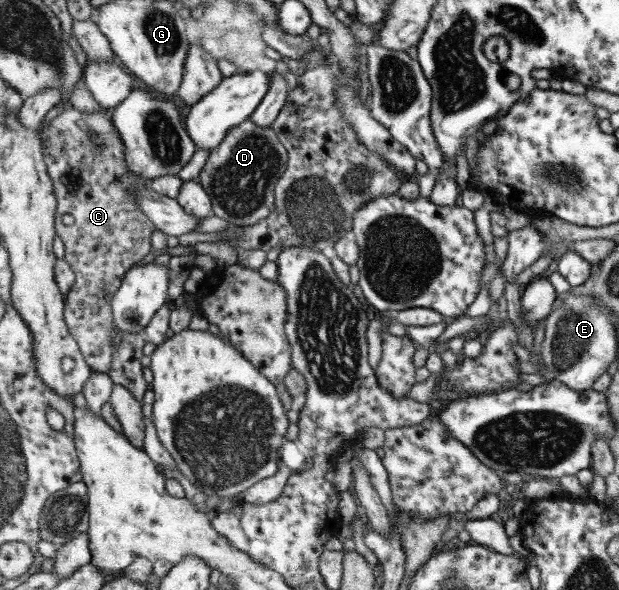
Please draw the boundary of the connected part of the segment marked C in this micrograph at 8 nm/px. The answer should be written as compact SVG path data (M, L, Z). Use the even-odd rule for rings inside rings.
M69 105L66 110L60 112L59 116L52 119L50 123L43 127L43 147L45 147L45 158L46 166L49 169L49 174L53 180L53 185L57 197L57 235L62 239L65 246L65 261L72 267L72 270L76 275L76 284L70 293L67 294L66 298L66 311L65 320L69 324L69 329L73 333L73 336L77 339L79 346L81 347L81 352L85 355L85 360L93 368L94 372L104 372L108 373L109 369L113 365L113 355L114 346L112 343L117 343L117 338L119 337L120 331L114 323L114 312L113 312L113 299L118 289L122 285L125 274L135 265L138 264L150 251L152 251L152 233L157 230L156 224L150 219L150 216L146 212L142 211L142 208L137 201L137 197L133 196L133 192L137 188L144 190L149 186L149 181L143 179L142 176L138 176L136 172L129 169L129 164L126 160L126 145L124 140L122 140L122 135L120 131L115 127L113 117L106 115L106 110L103 109L94 112L82 112L80 109L75 109L73 106Z

